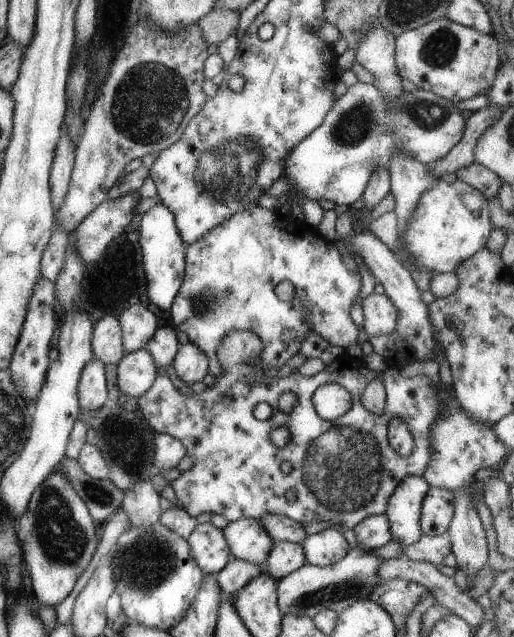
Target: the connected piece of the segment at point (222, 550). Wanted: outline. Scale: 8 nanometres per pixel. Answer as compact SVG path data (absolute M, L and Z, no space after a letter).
M211 522L198 524L186 539L205 575L217 574L232 557L223 531Z

